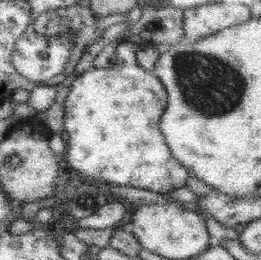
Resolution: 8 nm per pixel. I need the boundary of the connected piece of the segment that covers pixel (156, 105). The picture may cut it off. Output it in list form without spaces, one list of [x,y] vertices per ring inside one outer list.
[[[120,43],[113,66],[93,67],[71,79],[63,118],[63,135],[67,144],[64,162],[67,162],[68,170],[77,170],[82,177],[91,177],[94,180],[101,178],[111,186],[126,185],[163,195],[186,187],[187,177],[192,174],[173,157],[169,145],[163,139],[159,122],[167,108],[167,91],[155,73],[145,70],[137,63],[136,50],[136,45]]]

